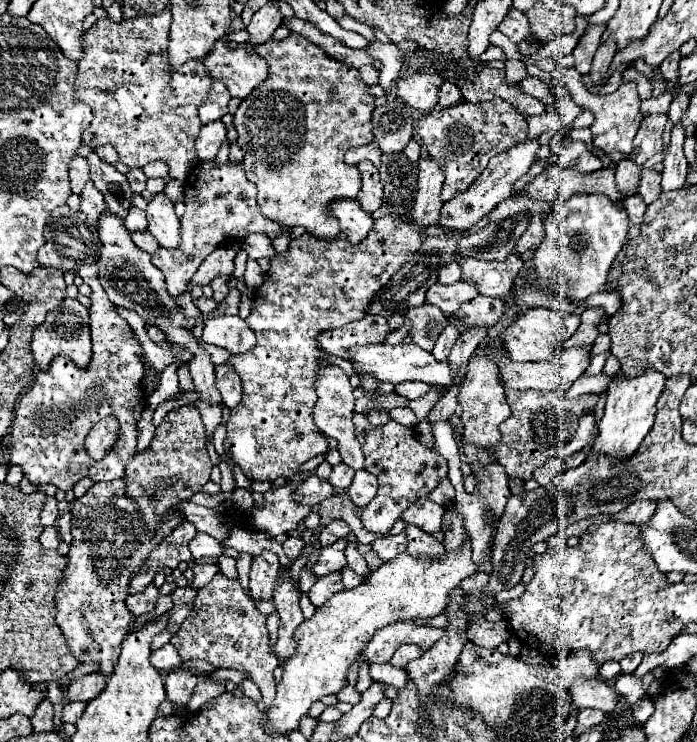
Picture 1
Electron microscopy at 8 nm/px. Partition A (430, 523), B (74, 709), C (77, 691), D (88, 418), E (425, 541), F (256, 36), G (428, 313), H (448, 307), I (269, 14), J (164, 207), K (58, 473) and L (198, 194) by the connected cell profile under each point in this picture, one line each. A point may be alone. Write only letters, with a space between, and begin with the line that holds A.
A
B
C
D K
E
F I
G
H
J
L

